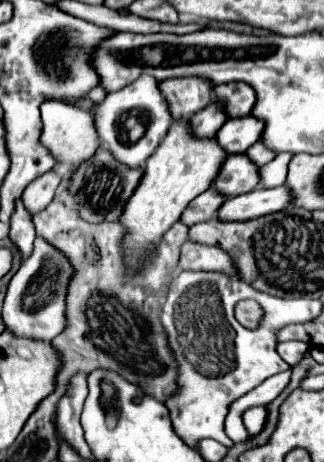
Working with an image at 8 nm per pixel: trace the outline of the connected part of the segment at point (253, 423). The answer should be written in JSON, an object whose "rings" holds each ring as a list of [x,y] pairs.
{"rings":[[[256,406],[256,408],[248,408],[244,414],[242,414],[242,420],[244,420],[244,426],[250,434],[258,434],[264,426],[264,420],[266,420],[266,408],[264,406]]]}

